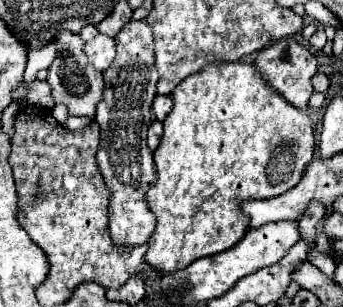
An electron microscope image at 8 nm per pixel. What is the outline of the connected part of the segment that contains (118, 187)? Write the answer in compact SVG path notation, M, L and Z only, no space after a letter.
M146 19L130 21L114 37L116 59L104 71L104 97L96 109L96 121L100 125L100 149L98 149L98 169L104 177L106 187L112 191L108 219L110 237L114 245L134 247L148 243L156 227L156 217L148 209L144 199L146 191L156 181L156 169L152 161L152 151L146 145L146 129L156 119L152 111L152 101L156 95L158 71L154 67L154 39Z

